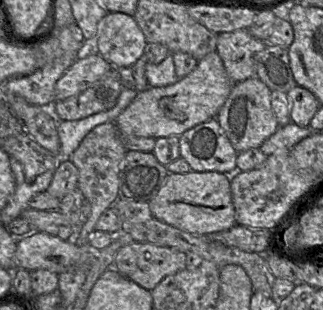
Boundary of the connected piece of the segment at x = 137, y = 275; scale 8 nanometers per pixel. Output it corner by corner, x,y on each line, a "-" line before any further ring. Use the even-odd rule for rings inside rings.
133,242
118,250
113,268
151,291
166,276
186,268
186,253
171,247

